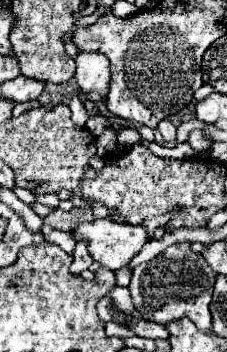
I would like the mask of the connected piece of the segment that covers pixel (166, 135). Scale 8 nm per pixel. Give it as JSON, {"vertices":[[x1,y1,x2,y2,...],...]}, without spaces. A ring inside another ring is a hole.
{"vertices":[[161,121,161,125,157,127,157,131,161,133,161,137,163,137,163,141,165,143,171,143,171,141,175,141,175,131,177,131,177,127,171,123,171,121]]}

